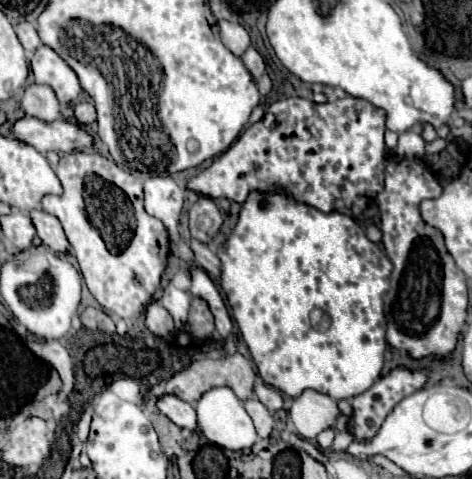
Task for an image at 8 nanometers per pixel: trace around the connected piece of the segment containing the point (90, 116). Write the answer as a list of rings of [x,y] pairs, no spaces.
[[[91,102],[77,104],[73,112],[75,112],[75,118],[77,118],[77,124],[81,124],[81,126],[91,126],[95,122],[95,118],[97,118],[95,106]]]

